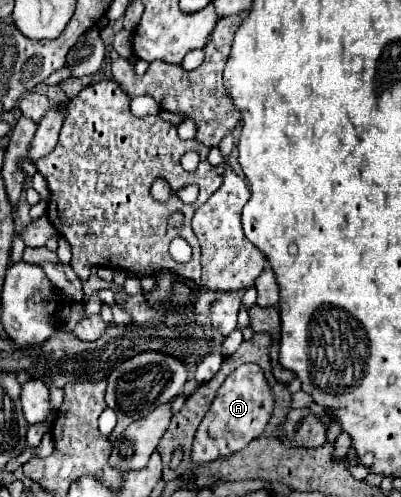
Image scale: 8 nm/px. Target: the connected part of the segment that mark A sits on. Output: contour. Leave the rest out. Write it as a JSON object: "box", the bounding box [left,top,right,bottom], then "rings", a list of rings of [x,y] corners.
{"box":[190,364,274,466],"rings":[[[244,364],[236,368],[220,386],[210,410],[202,418],[194,442],[190,458],[194,466],[202,466],[208,462],[214,462],[224,456],[232,456],[240,452],[244,446],[248,446],[254,438],[258,438],[264,430],[264,426],[270,420],[274,408],[272,390],[264,378],[264,372],[256,364]]]}

